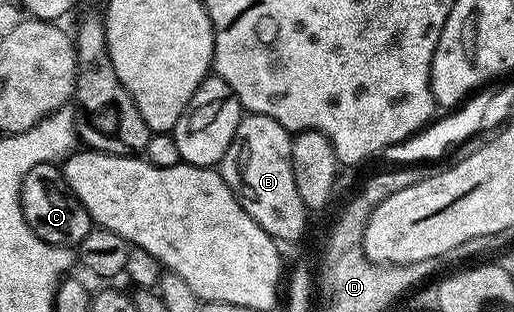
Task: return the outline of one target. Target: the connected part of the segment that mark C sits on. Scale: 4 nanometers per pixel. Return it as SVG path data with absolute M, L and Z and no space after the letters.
M45 161L32 167L32 171L28 171L20 183L18 198L28 227L32 227L32 231L37 237L44 239L44 243L76 247L92 228L88 211L66 186L66 176L62 174L57 164Z

